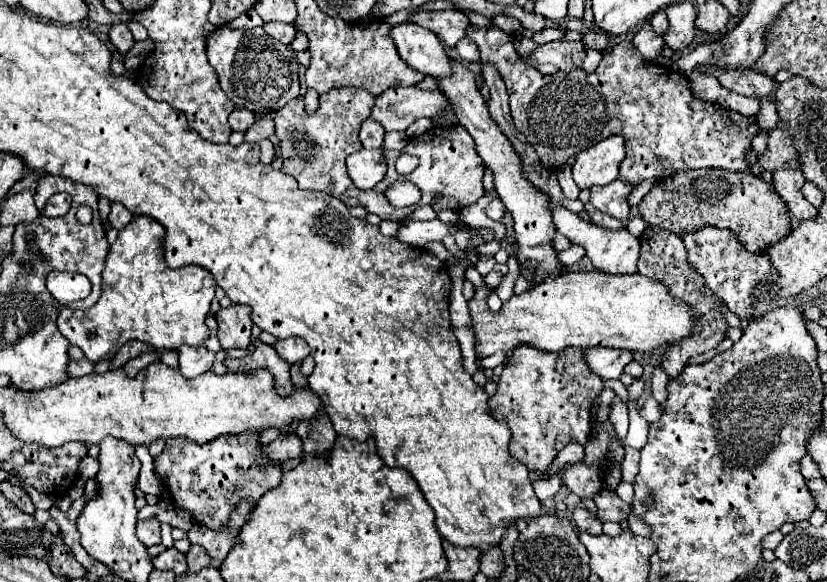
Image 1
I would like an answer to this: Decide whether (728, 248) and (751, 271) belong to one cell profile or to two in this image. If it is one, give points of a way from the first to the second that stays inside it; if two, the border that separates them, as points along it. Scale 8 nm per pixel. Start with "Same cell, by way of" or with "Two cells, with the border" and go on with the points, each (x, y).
Same cell, by way of (737, 260)

